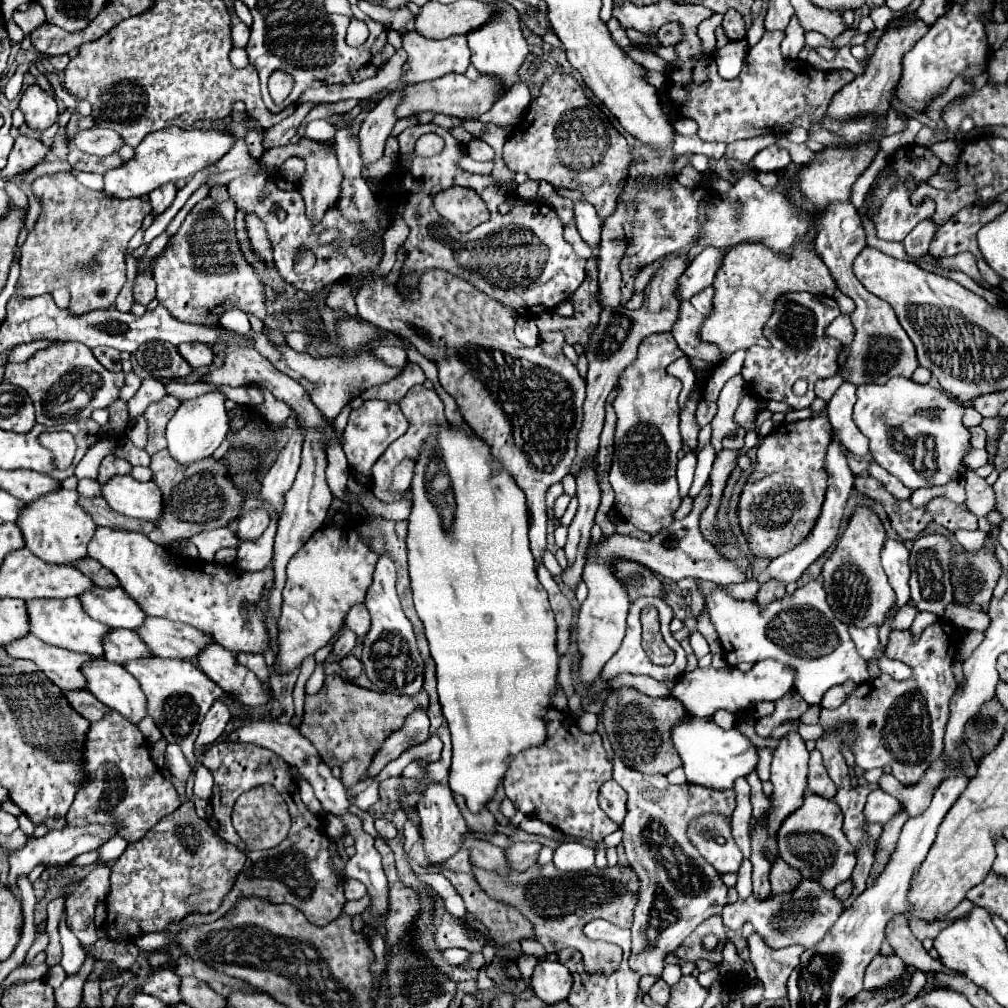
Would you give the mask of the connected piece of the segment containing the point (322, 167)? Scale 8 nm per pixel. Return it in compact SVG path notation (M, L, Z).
M301 137L299 143L295 143L295 145L289 143L289 145L283 145L283 147L273 147L269 151L265 151L261 157L289 157L289 155L297 155L306 163L305 175L299 181L299 189L301 189L301 195L305 199L307 217L311 221L321 221L321 213L325 213L325 209L329 205L333 205L333 201L337 201L339 191L341 191L339 187L341 187L341 181L343 181L343 175L341 175L339 163L337 163L335 143L333 141L331 143L319 143L319 141Z

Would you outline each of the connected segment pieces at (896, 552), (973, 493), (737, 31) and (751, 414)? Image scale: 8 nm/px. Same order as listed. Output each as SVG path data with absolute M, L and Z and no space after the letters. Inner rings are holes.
M887 539L883 549L881 549L881 563L883 569L889 577L889 583L897 595L895 605L889 609L883 625L879 627L879 639L881 639L881 647L879 647L879 659L885 657L885 647L889 643L889 631L891 631L891 623L895 613L909 601L909 549L905 547L903 541L897 539Z
M965 471L965 477L967 477L967 509L971 509L977 517L985 517L987 513L995 509L995 493L993 493L993 487L973 475L971 471Z
M727 9L723 15L723 33L729 37L729 41L739 41L745 37L747 29L745 29L745 21L743 15L739 15L735 9Z
M745 395L735 411L735 423L743 425L745 429L755 427L755 409L757 409L757 399L751 395Z

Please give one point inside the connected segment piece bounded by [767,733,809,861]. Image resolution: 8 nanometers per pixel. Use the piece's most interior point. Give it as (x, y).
(789, 768)

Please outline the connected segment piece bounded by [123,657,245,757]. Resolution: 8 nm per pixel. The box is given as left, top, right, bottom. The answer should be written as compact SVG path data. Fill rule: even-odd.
M141 657L135 661L123 663L123 667L139 681L141 691L147 697L147 715L153 717L163 737L173 743L177 741L185 753L185 757L193 755L193 745L199 733L199 725L213 705L215 699L225 699L231 707L233 717L245 717L245 713L225 697L223 689L213 683L195 663L187 659L161 659L161 657Z

